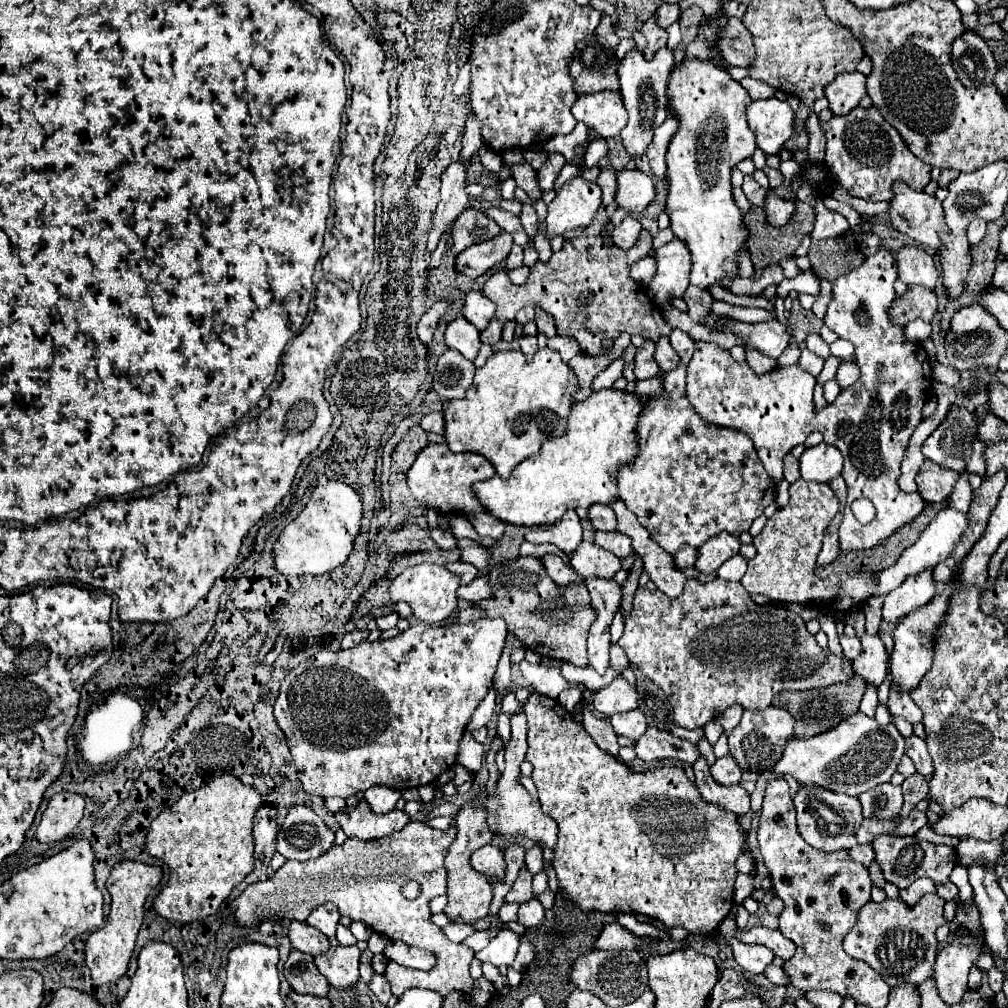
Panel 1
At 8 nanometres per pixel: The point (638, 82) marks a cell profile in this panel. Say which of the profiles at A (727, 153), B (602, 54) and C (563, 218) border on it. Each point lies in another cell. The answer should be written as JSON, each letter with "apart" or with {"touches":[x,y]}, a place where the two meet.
{"A":{"touches":[667,86]},"B":{"touches":[618,78]},"C":"apart"}

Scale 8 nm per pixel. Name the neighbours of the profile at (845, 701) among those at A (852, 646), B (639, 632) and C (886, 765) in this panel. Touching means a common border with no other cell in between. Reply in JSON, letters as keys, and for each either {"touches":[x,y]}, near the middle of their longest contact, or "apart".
{"A":"apart","B":{"touches":[812,689]},"C":{"touches":[828,728]}}

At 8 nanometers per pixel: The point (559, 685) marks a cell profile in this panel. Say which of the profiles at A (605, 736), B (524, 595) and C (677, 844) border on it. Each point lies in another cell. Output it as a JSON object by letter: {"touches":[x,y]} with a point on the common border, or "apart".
{"A":"apart","B":{"touches":[556,659]},"C":{"touches":[543,694]}}

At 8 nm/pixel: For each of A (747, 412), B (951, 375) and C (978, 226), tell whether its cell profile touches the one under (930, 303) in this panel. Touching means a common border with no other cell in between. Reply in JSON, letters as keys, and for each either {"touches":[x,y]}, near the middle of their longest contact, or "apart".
{"A":{"touches":[891,317]},"B":"apart","C":"apart"}

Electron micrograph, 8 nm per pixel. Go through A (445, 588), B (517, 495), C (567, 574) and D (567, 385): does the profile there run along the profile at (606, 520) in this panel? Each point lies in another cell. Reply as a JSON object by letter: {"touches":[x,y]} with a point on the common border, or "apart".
{"A":"apart","B":{"touches":[599,503]},"C":"apart","D":"apart"}

